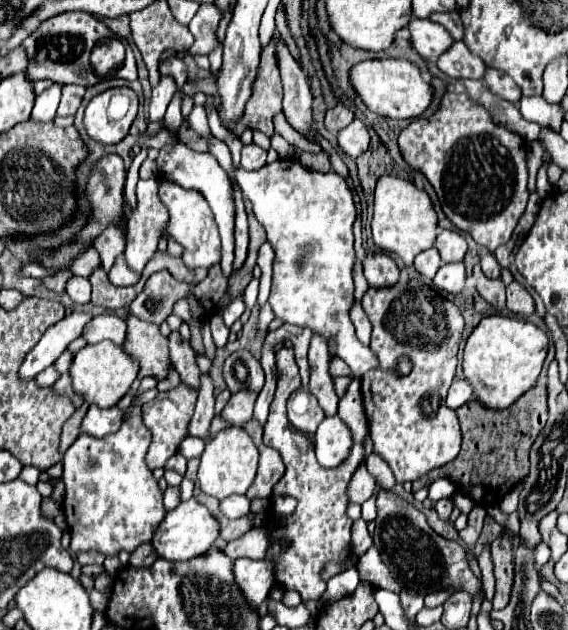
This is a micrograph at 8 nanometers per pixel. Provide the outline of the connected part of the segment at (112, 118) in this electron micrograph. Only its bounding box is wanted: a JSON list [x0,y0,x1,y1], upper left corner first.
[83,88,137,144]

